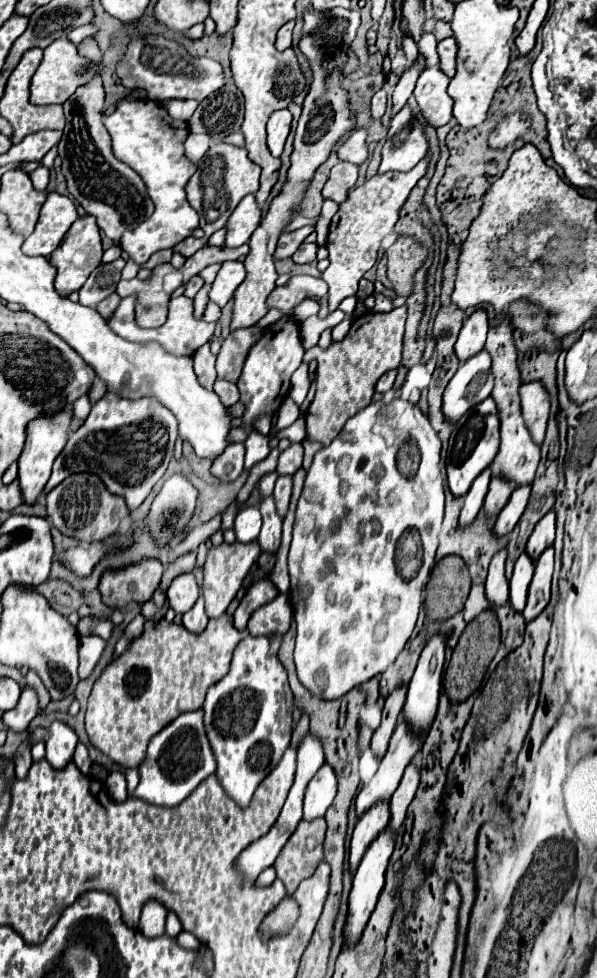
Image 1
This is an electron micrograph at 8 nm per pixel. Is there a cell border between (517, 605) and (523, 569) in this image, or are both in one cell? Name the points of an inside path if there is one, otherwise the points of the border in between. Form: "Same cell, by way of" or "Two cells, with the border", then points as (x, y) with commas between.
Same cell, by way of (517, 587)

